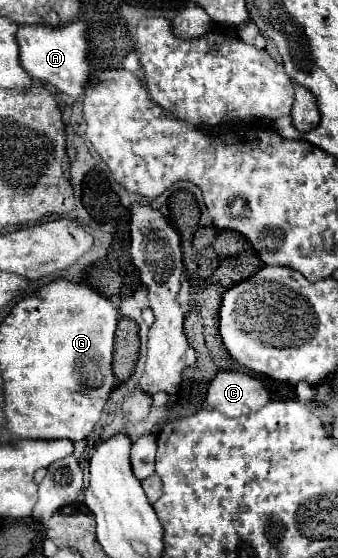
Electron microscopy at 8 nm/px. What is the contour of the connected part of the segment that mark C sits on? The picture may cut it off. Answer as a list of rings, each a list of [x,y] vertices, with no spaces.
[[[219,372],[207,390],[207,402],[213,410],[229,418],[239,418],[263,408],[269,402],[269,392],[251,374]]]

